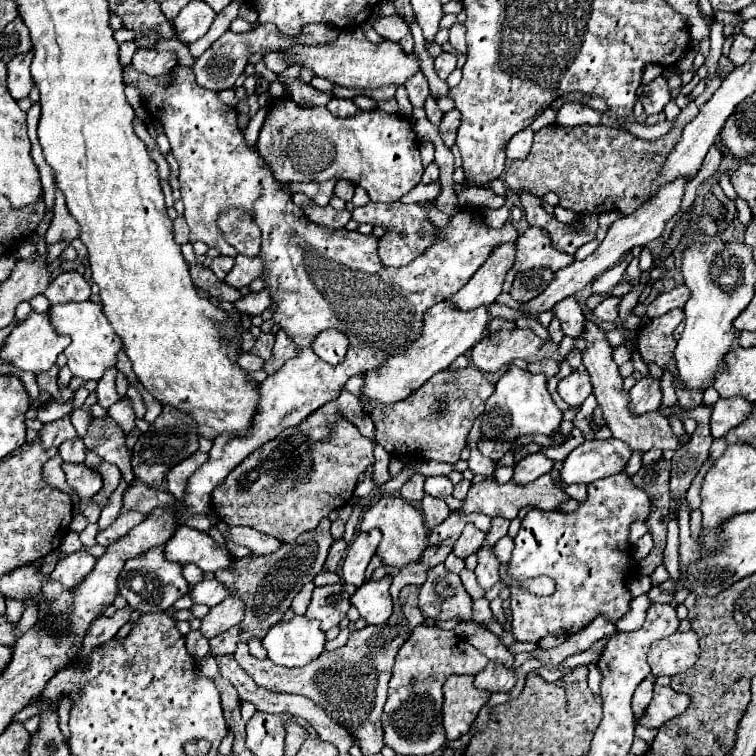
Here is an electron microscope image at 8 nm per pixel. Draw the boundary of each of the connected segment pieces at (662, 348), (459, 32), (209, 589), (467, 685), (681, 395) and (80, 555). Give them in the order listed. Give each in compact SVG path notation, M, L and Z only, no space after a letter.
M675 308L661 318L653 318L639 330L637 348L647 364L657 362L659 366L669 366L673 372L673 348L677 344L673 330L679 326L679 322L683 322L683 310Z
M453 24L451 30L449 30L449 42L451 46L457 50L457 52L465 52L467 50L467 44L465 44L465 24Z
M203 580L191 590L191 600L195 604L207 604L207 606L217 606L225 598L229 598L231 592L217 580Z
M449 676L447 682L443 684L443 694L445 694L445 702L443 702L443 726L447 732L447 740L457 740L463 734L469 732L471 722L475 720L479 708L489 700L491 692L487 690L479 690L473 684L473 676Z
M673 372L675 376L675 390L677 390L677 398L679 398L679 404L683 408L695 408L701 404L703 400L703 392L685 392L685 388L677 388L677 372Z
M77 550L73 554L65 554L59 564L55 566L55 570L51 572L51 576L59 582L63 582L65 588L73 590L75 586L79 586L85 576L93 570L97 558L91 556L87 550Z

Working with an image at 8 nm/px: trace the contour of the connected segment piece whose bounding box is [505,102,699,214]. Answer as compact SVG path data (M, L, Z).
M689 102L677 116L675 130L659 140L641 140L613 126L545 126L535 132L529 156L511 162L505 172L505 184L517 196L533 194L541 198L547 192L555 192L561 206L577 214L603 214L615 208L623 214L631 214L651 196L653 180L659 178L669 152L677 146L683 126L691 122L697 112L697 104Z

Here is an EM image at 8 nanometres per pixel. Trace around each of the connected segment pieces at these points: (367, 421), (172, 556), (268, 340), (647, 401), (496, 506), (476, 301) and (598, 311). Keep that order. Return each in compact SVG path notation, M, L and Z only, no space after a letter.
M345 390L345 392L341 392L341 396L335 402L341 402L341 410L361 430L361 434L365 434L367 438L375 440L375 426L373 426L371 418L361 410L361 402L359 402L357 396L353 396L353 394L349 394Z
M179 524L173 536L165 542L165 556L167 560L179 562L179 564L193 562L205 572L227 568L233 560L229 550L219 548L209 534L197 532L185 524Z
M263 332L257 338L257 342L255 342L255 346L253 346L251 352L257 354L257 356L261 356L263 360L269 360L273 356L273 344L275 344L275 334L273 332Z
M651 374L637 380L637 384L629 390L629 394L631 394L631 404L633 404L631 406L633 414L645 414L645 412L657 410L657 406L661 404L659 380L653 378Z
M541 476L537 478L535 482L527 484L527 486L517 486L513 482L507 482L507 484L497 484L495 480L485 480L485 482L479 482L479 484L473 484L461 510L463 512L483 512L487 516L501 516L501 518L507 518L507 520L513 520L517 516L517 512L525 506L529 508L541 508L541 510L559 510L561 504L565 504L569 500L567 492L549 476Z
M515 242L499 244L491 250L485 264L471 276L471 280L447 302L453 302L457 308L477 308L481 304L491 304L501 294L503 280L515 262Z
M607 296L595 310L593 316L601 322L615 322L617 320L617 306L619 306L619 298L617 296Z

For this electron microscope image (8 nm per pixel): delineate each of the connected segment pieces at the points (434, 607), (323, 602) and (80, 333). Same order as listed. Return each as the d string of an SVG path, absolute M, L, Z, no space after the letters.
M431 572L427 582L421 586L419 592L419 610L425 618L433 620L471 620L473 616L473 600L465 592L459 574L445 572L431 580Z
M329 584L329 586L319 586L313 590L311 602L307 606L305 618L309 620L319 620L321 630L327 632L329 628L337 626L341 618L349 610L349 594L343 584Z
M91 300L79 304L53 304L49 306L47 314L57 334L71 336L71 344L67 346L65 356L73 376L79 376L83 380L99 380L109 366L115 366L117 352L123 348L123 344L121 338L113 332L109 320L105 318L101 304L95 304Z

